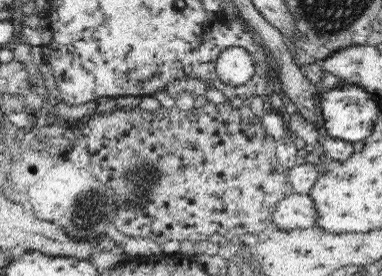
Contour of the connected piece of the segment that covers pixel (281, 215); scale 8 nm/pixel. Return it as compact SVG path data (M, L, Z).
M293 191L281 199L270 215L270 221L280 230L305 229L313 225L313 203L307 193Z

